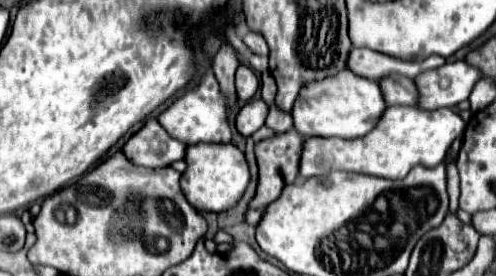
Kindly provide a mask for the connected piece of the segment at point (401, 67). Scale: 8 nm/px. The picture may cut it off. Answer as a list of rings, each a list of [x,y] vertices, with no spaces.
[[[351,48],[349,58],[347,58],[347,68],[353,74],[369,78],[369,80],[381,80],[383,76],[389,76],[393,72],[405,74],[407,78],[415,78],[417,74],[431,70],[431,68],[439,68],[443,64],[445,64],[445,58],[435,56],[435,54],[419,62],[403,62],[403,60],[385,56],[381,52],[373,52],[369,48]]]

